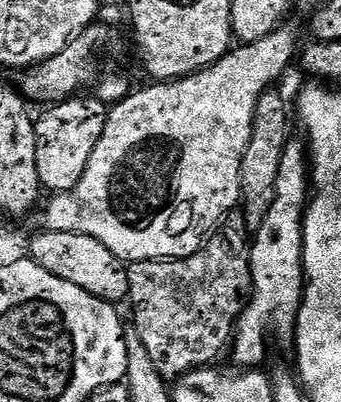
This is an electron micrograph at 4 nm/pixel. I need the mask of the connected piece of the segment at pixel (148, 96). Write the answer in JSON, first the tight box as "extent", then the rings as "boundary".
{"extent":[43,24,298,264],"boundary":[[[285,24],[279,30],[270,32],[270,36],[262,36],[262,40],[257,42],[250,42],[247,44],[237,45],[235,48],[228,51],[226,56],[222,56],[222,60],[218,60],[213,66],[206,67],[205,70],[199,70],[196,74],[191,74],[185,78],[178,78],[175,82],[157,82],[155,84],[148,84],[145,90],[129,93],[128,97],[124,98],[121,102],[115,103],[108,111],[108,119],[106,120],[106,128],[102,132],[102,136],[98,140],[98,144],[94,148],[94,156],[90,156],[90,160],[86,164],[86,172],[82,172],[82,180],[78,180],[78,184],[73,190],[67,190],[61,194],[52,194],[49,197],[48,207],[47,202],[43,207],[44,210],[44,223],[43,229],[53,230],[54,232],[82,232],[82,236],[94,236],[94,240],[102,240],[102,244],[106,244],[106,248],[110,248],[110,252],[114,252],[114,256],[118,256],[123,262],[129,264],[134,262],[145,262],[146,260],[154,260],[155,258],[185,258],[194,252],[198,252],[201,246],[204,245],[206,239],[219,227],[220,223],[237,209],[240,202],[240,173],[242,172],[242,156],[246,152],[246,144],[250,144],[250,136],[252,135],[252,125],[254,124],[254,116],[256,115],[256,105],[260,99],[261,94],[269,89],[276,81],[283,76],[288,70],[288,65],[294,62],[298,54],[298,46],[296,50],[296,34],[290,28],[291,25]]]}

